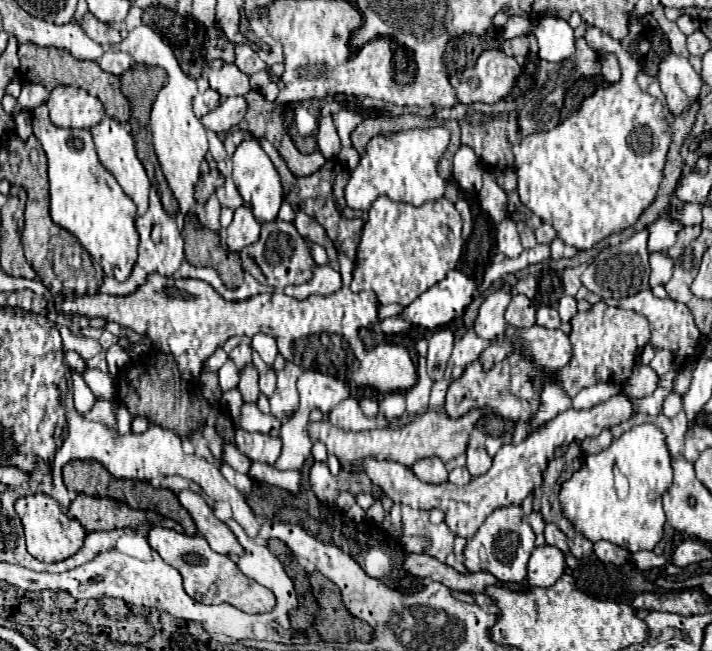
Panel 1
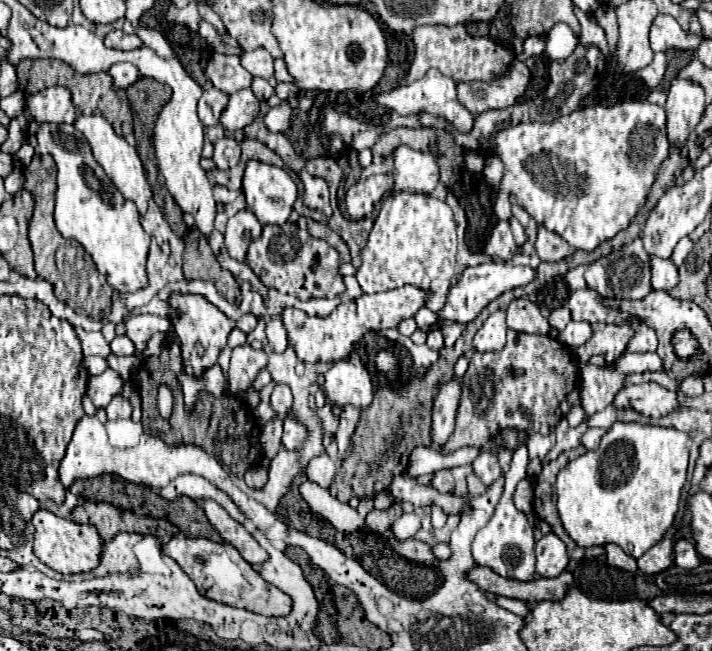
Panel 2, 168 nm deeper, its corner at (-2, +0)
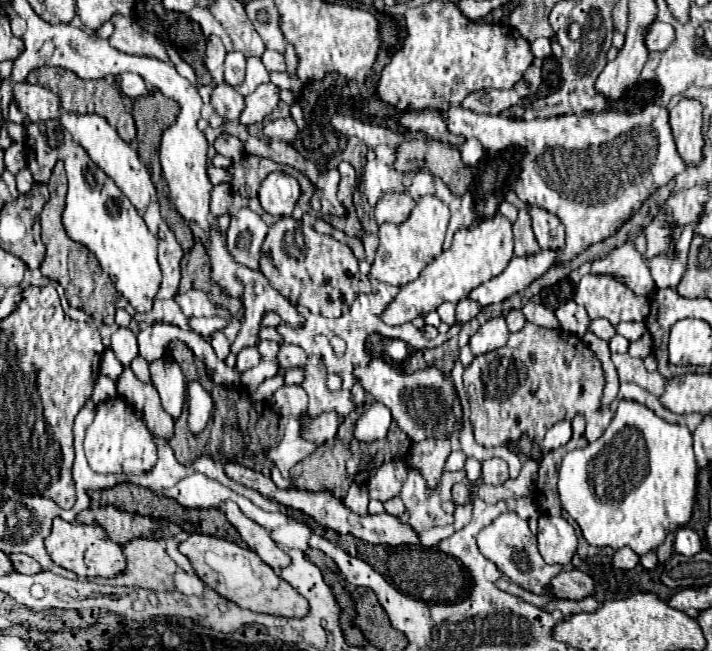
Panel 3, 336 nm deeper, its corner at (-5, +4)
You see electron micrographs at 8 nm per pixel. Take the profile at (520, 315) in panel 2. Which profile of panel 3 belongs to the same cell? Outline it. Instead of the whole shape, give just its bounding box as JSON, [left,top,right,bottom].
[506,310,526,332]

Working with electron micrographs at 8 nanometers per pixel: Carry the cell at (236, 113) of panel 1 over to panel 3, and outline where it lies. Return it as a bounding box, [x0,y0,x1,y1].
[240,84,278,126]

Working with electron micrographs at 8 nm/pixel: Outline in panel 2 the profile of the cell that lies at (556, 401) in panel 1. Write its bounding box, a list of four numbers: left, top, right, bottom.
[473,446,535,582]

